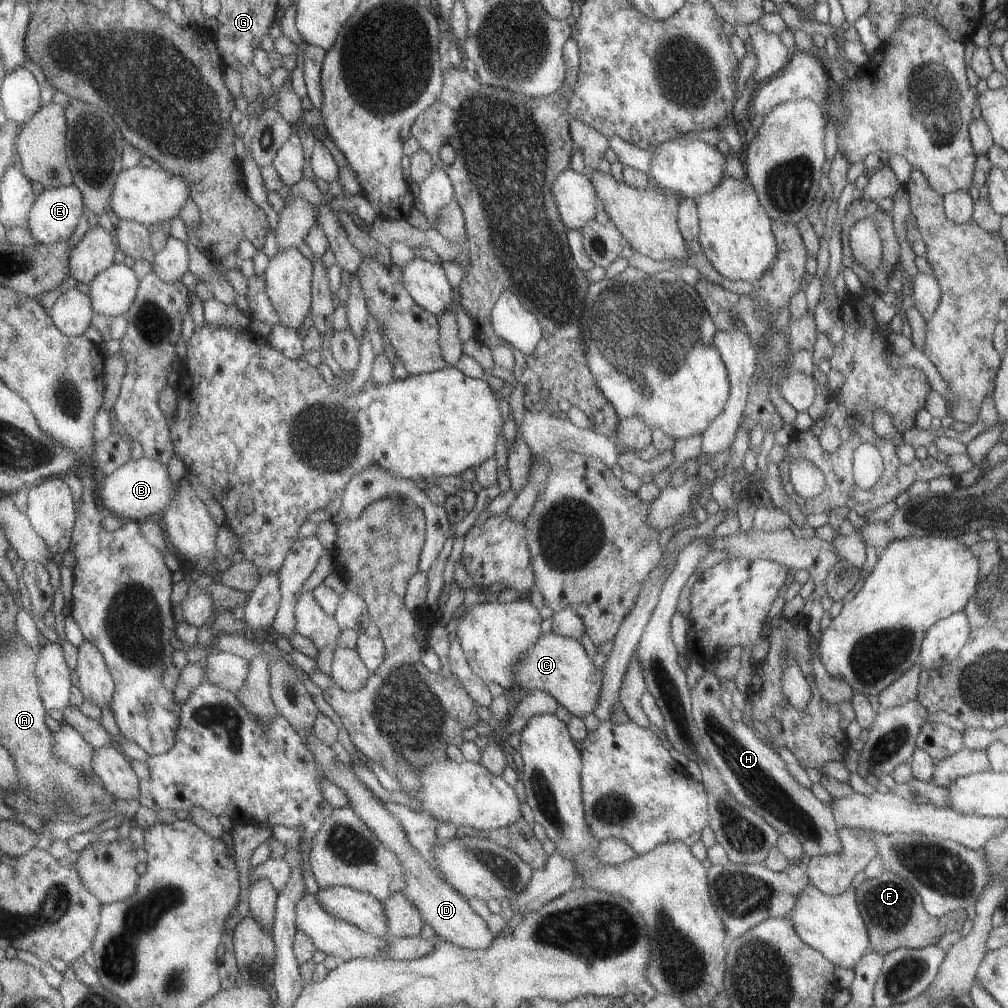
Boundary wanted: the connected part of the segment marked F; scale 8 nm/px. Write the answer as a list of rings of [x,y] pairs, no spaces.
[[[885,870],[880,876],[863,880],[854,888],[854,895],[867,931],[869,949],[879,954],[887,954],[899,947],[916,949],[934,945],[945,932],[959,932],[967,918],[964,910],[954,910],[939,918],[932,917],[923,910],[918,892],[909,882]]]

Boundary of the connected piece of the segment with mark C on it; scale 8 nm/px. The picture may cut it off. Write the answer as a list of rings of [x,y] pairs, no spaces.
[[[547,632],[541,634],[535,644],[517,660],[513,668],[513,686],[518,687],[522,694],[529,690],[546,692],[569,714],[583,718],[592,712],[599,700],[601,669],[593,665],[578,640]]]

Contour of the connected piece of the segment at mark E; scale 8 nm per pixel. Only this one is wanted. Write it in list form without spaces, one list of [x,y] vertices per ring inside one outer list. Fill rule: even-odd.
[[[75,183],[69,186],[44,189],[37,196],[35,204],[31,206],[31,210],[27,214],[27,230],[37,243],[49,245],[69,240],[73,236],[73,232],[77,230],[81,218],[86,214],[85,209],[84,194]]]

